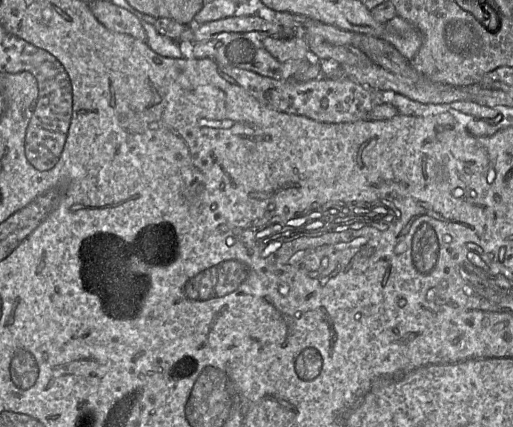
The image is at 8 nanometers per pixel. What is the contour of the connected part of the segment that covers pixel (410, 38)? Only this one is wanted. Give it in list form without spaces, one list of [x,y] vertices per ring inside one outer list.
[[[398,16],[385,25],[382,39],[392,45],[404,59],[411,61],[422,45],[420,33],[412,24]]]

